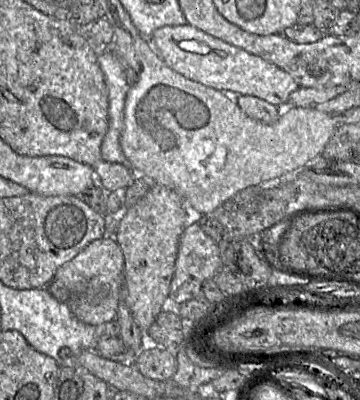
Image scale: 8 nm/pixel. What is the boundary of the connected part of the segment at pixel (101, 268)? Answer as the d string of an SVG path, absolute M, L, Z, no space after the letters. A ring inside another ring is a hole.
M114 236L90 242L71 261L60 266L52 281L62 284L68 292L70 311L82 322L99 326L115 320L123 283L124 254Z

